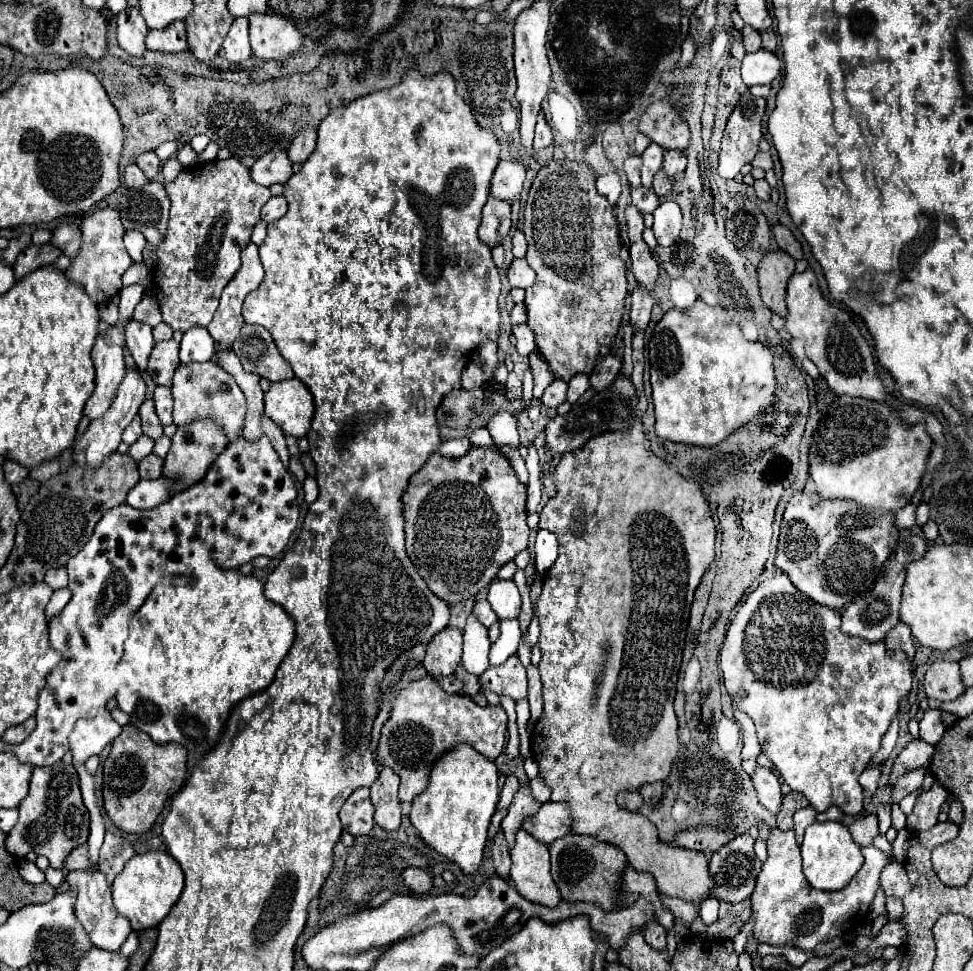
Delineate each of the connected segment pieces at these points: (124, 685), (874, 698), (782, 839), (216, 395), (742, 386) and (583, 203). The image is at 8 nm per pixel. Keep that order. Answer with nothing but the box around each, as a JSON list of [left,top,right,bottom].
[[118,562,294,756],[720,574,914,816],[752,828,888,950],[172,362,246,444],[648,298,776,446],[524,158,626,380]]

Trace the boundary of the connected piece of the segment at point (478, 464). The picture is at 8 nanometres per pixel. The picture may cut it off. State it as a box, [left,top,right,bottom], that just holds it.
[404,448,530,604]

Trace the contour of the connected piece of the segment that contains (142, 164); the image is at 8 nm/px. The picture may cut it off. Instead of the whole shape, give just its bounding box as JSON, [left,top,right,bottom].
[136,152,160,180]

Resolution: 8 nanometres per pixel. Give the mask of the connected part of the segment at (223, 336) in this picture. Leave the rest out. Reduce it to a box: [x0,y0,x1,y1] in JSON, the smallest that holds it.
[206,242,264,348]

